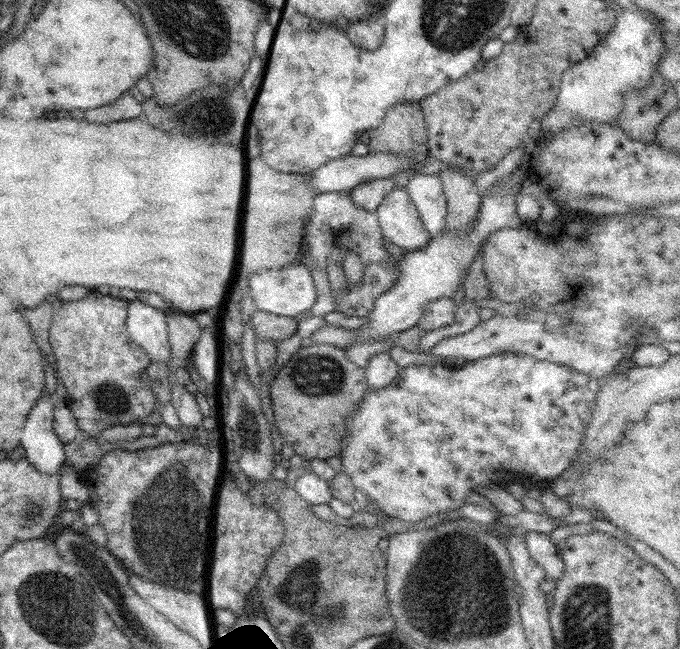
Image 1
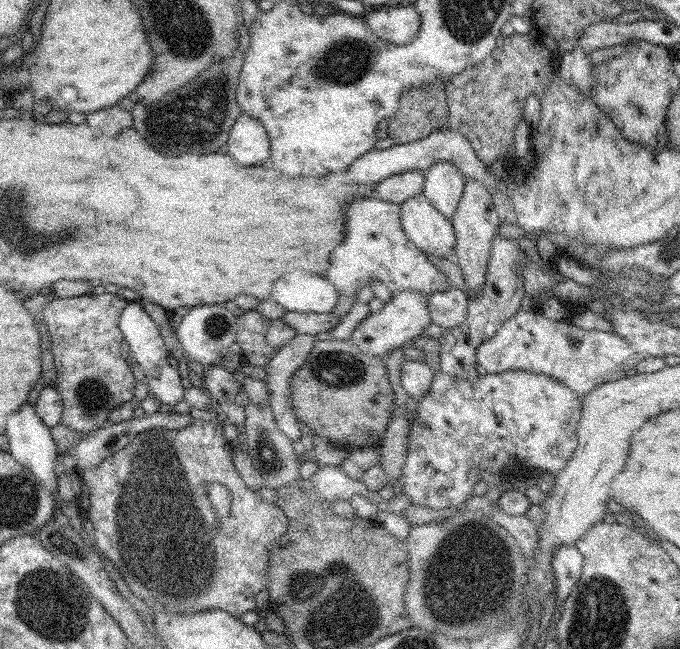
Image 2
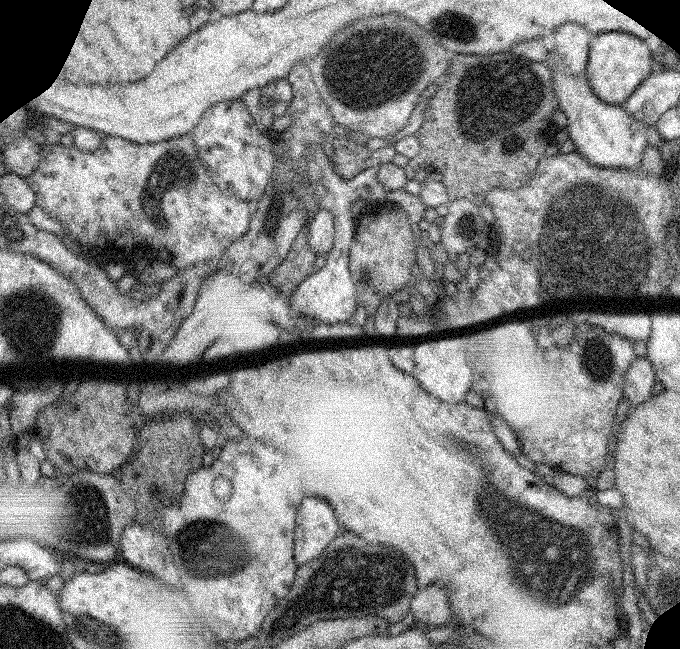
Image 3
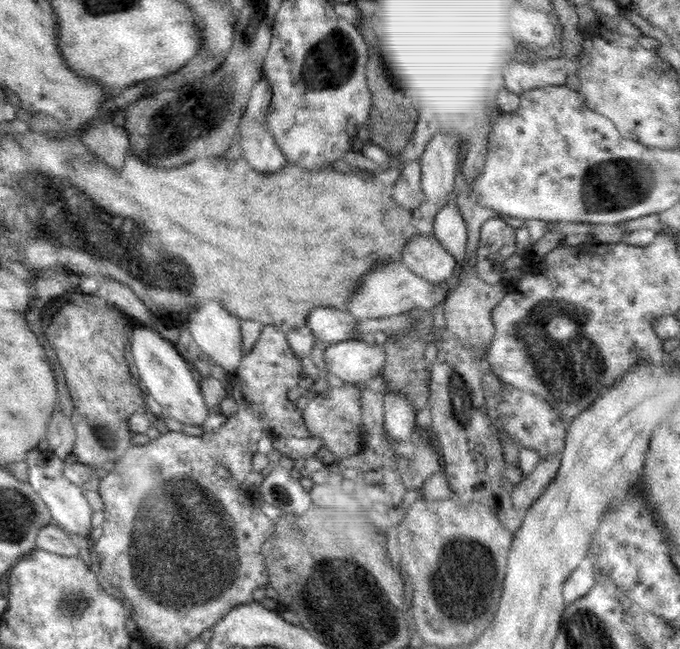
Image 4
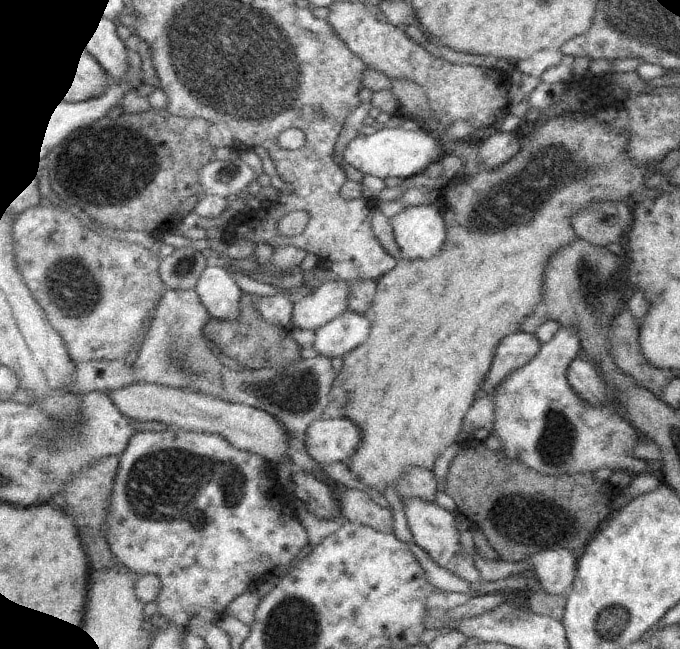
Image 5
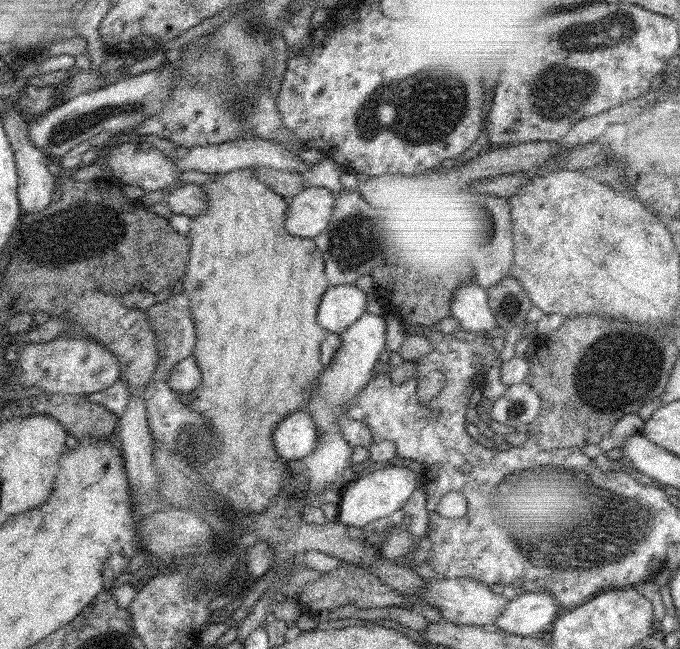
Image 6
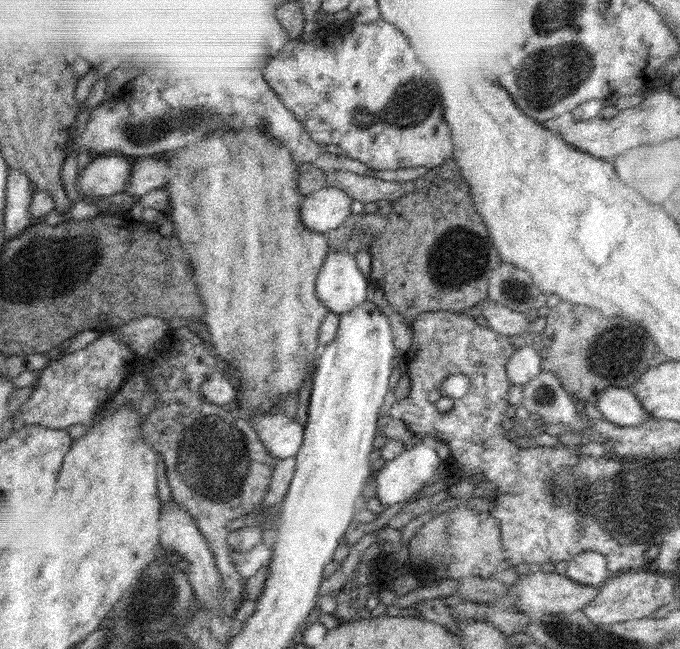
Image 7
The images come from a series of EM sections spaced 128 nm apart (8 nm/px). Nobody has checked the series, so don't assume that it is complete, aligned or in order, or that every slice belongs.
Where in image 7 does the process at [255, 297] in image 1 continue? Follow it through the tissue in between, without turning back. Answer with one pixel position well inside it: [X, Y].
[341, 288]

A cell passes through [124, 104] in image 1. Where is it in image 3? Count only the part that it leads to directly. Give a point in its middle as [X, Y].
[431, 606]

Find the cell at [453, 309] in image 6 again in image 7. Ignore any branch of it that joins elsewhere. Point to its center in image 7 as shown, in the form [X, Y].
[502, 320]

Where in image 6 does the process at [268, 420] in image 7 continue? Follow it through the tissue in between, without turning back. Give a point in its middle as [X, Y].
[296, 437]

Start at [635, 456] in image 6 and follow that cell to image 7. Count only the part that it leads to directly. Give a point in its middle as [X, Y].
[620, 406]

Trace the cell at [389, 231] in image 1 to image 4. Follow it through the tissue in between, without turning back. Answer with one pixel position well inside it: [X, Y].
[424, 256]

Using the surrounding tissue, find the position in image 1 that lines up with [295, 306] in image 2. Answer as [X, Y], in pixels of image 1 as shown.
[283, 310]

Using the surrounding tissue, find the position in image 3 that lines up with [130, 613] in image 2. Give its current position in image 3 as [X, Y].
[664, 224]

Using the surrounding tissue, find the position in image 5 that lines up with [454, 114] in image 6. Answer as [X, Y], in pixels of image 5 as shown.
[146, 465]

